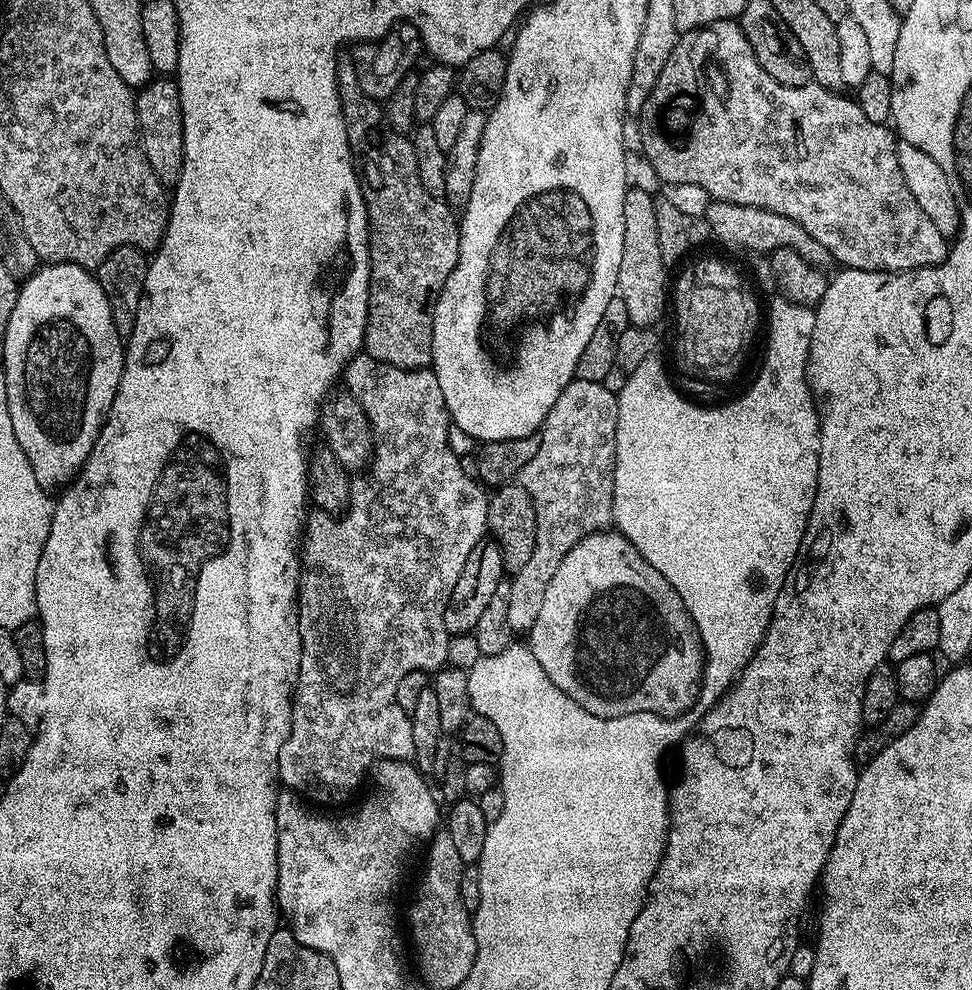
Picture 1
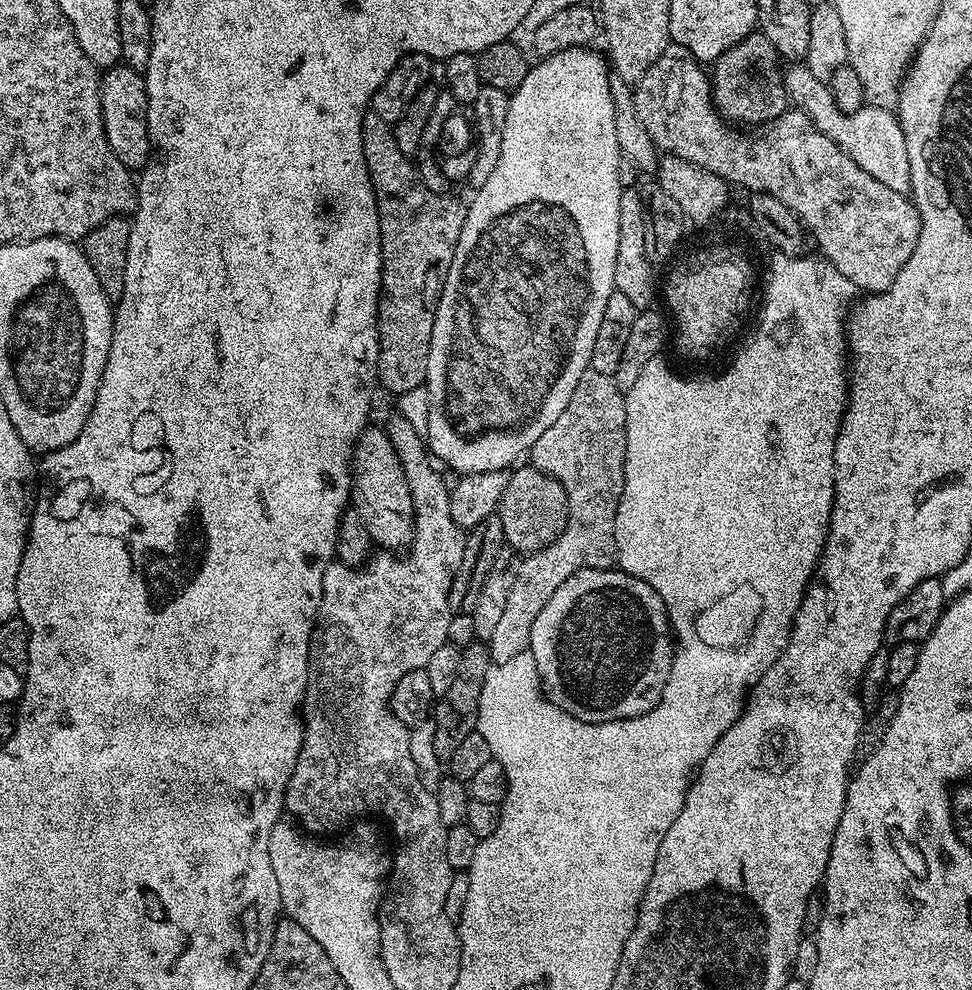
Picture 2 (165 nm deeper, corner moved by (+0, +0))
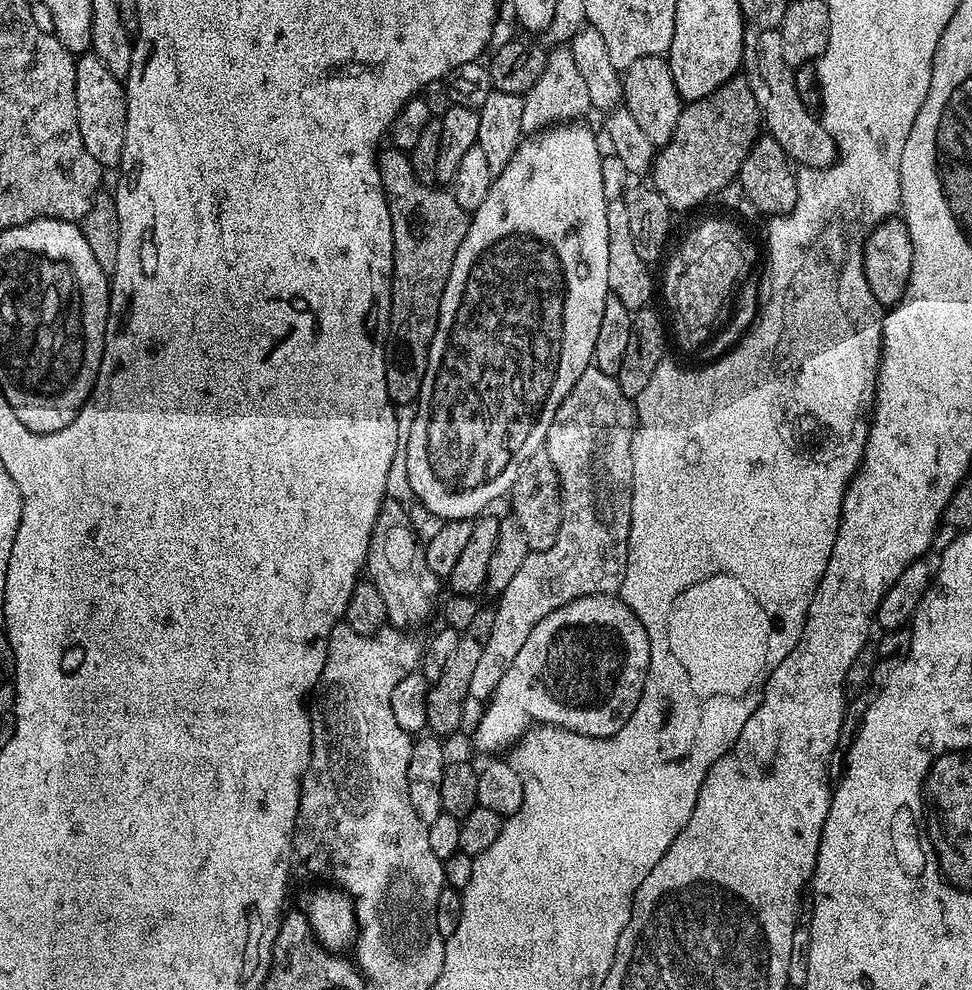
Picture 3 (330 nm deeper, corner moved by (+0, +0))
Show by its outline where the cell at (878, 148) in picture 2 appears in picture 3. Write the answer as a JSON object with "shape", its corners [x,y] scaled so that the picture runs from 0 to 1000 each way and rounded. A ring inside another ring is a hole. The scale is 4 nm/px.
{"shape":[[[774,26],[766,31],[763,76],[776,95],[776,103],[780,103],[789,136],[795,137],[800,147],[805,147],[812,163],[828,170],[852,170],[859,166],[862,157],[860,140],[828,107],[819,85],[819,73],[809,63],[805,38],[799,29]]]}

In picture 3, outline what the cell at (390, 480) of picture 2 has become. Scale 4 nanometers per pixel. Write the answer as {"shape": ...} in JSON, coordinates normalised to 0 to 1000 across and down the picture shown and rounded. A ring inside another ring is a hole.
{"shape":[[[403,503],[396,504],[385,527],[379,553],[377,582],[385,592],[389,592],[389,600],[393,600],[393,608],[397,608],[399,630],[404,634],[428,636],[448,614],[450,617],[454,605],[454,583],[449,582],[439,571],[437,551],[428,542],[419,515]]]}

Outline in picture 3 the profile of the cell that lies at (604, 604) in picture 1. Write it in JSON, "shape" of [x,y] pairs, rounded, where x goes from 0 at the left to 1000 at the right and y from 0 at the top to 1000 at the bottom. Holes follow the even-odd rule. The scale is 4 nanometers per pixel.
{"shape":[[[637,601],[600,602],[591,608],[582,608],[574,616],[562,620],[541,643],[533,665],[516,683],[516,689],[506,698],[498,720],[490,731],[486,752],[494,760],[510,762],[513,756],[522,757],[538,744],[549,729],[573,731],[600,743],[631,743],[648,729],[656,709],[660,705],[663,690],[669,673],[669,644],[665,632],[644,612]]]}

